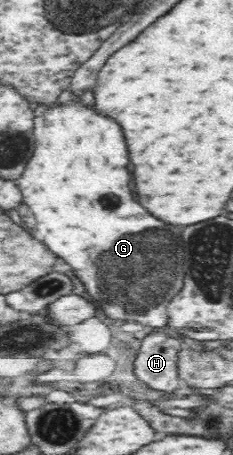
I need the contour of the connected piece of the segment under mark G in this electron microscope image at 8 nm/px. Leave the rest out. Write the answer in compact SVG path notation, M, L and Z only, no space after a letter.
M79 103L57 107L38 105L34 113L35 147L18 179L18 188L22 191L23 203L29 205L37 217L35 238L41 239L49 250L71 265L87 295L91 295L91 303L107 318L120 320L125 335L142 330L145 325L164 327L168 323L168 303L182 289L185 252L171 229L161 231L165 227L163 221L151 217L145 207L133 201L129 187L131 173L127 169L129 153L121 127Z

